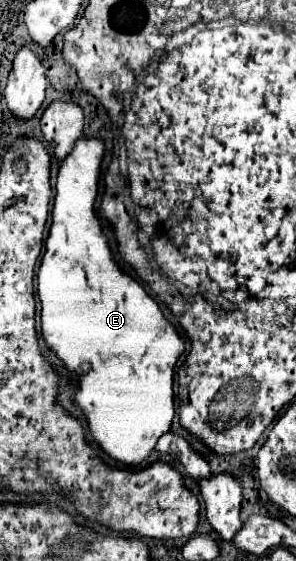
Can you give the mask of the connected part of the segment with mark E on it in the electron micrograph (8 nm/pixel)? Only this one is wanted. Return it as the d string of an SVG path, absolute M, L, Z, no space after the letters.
M81 136L79 142L75 142L75 148L71 150L71 156L67 156L59 168L59 178L57 178L57 194L55 194L55 202L53 202L53 224L45 242L45 254L39 266L39 274L37 274L37 292L39 292L39 300L41 300L41 334L43 334L43 342L45 348L51 350L57 360L61 362L61 366L75 378L77 382L77 394L75 394L75 404L77 408L83 412L87 424L89 424L89 432L93 436L93 440L97 442L97 446L107 452L109 458L113 458L115 462L121 462L125 466L141 466L155 450L157 440L169 432L173 416L175 416L175 406L173 406L173 372L175 372L175 364L179 360L179 356L185 350L183 340L179 338L175 326L165 320L165 316L161 314L161 308L157 306L157 302L145 292L145 288L133 280L129 274L125 274L123 270L119 270L107 238L103 236L101 230L101 222L95 214L95 198L97 198L97 182L99 182L99 164L103 158L103 142L95 140L95 138L85 138Z

